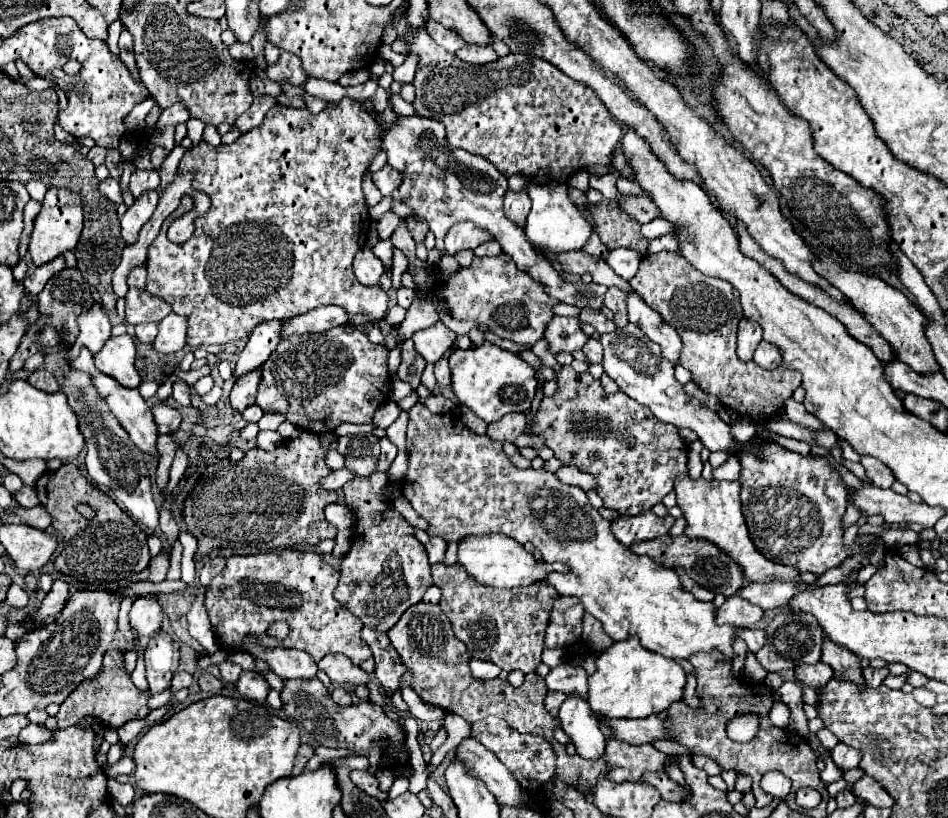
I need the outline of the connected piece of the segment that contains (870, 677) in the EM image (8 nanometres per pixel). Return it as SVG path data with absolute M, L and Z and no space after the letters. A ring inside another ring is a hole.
M864 668L864 680L866 680L866 686L868 688L878 688L878 686L882 686L882 682L884 682L884 678L888 676L890 672L888 672L888 668Z

